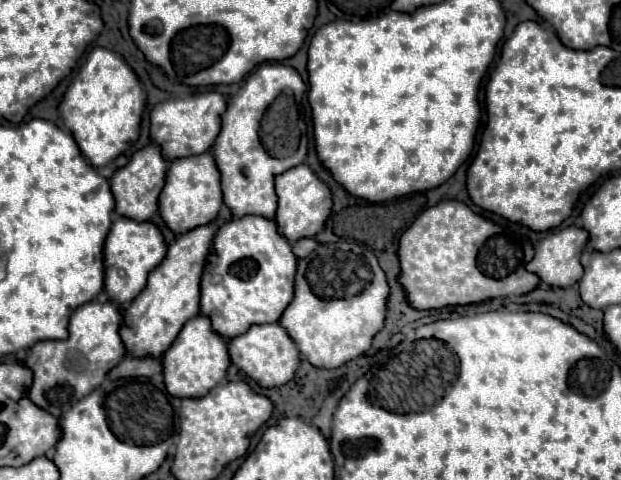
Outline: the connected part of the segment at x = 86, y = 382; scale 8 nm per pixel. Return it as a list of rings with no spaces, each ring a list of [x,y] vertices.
[[[88,301],[80,305],[70,319],[70,337],[62,341],[38,341],[26,365],[34,371],[34,383],[30,387],[30,399],[42,409],[50,411],[56,417],[62,417],[76,401],[86,397],[96,389],[112,367],[120,363],[126,355],[124,341],[120,337],[120,325],[124,323],[122,307],[114,301]]]

